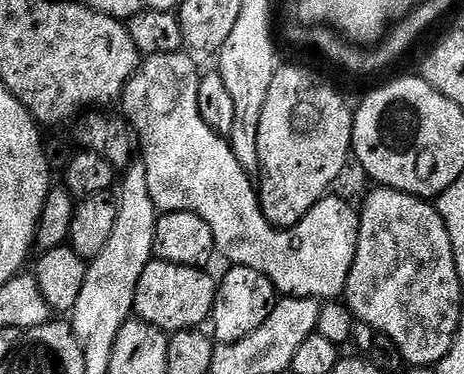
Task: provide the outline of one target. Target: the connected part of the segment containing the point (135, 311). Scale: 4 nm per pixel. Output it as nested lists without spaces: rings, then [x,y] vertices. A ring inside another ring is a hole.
[[[154,258],[143,269],[133,294],[132,314],[144,323],[155,325],[166,333],[197,329],[210,318],[218,280],[201,271],[200,266],[188,267]]]

